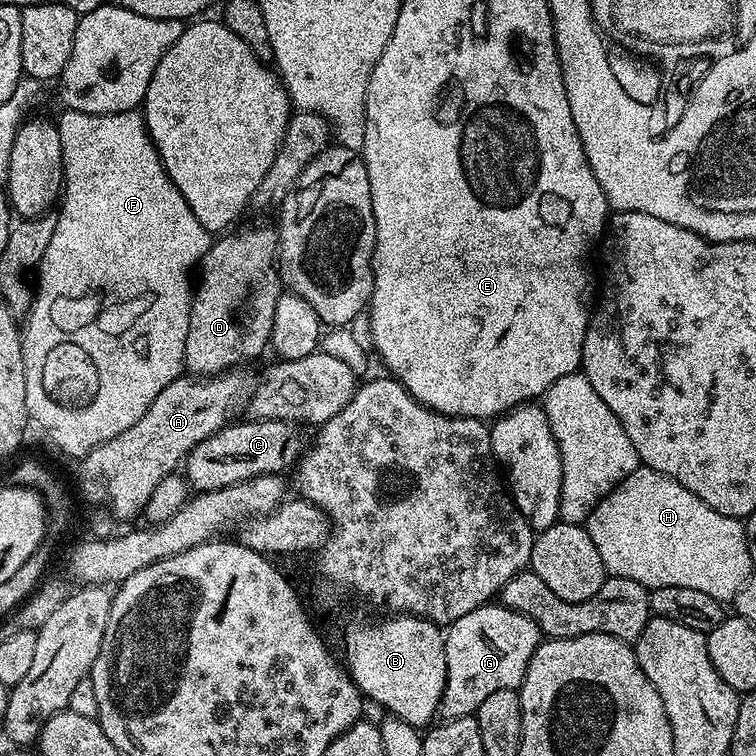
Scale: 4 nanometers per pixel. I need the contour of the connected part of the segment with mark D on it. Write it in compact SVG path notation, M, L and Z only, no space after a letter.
M275 227L272 228L244 228L241 232L237 230L229 231L227 234L221 235L208 248L208 252L204 259L200 261L199 271L204 271L200 276L200 284L195 285L194 295L192 297L192 309L190 310L190 330L186 334L186 354L184 355L185 369L193 377L207 378L210 376L218 376L226 372L239 369L244 366L247 360L256 360L263 354L264 348L269 347L272 339L272 327L274 326L274 310L278 307L278 302L282 295L282 281L280 278L280 269L278 267L278 249L280 246L280 233Z

